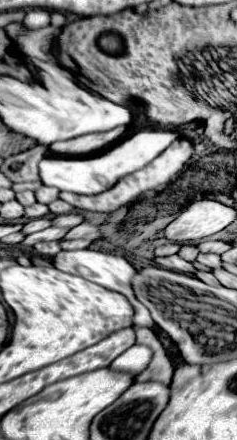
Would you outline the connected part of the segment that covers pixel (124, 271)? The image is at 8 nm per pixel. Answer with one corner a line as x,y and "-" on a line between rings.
82,249
82,251
60,251
58,255
54,255
50,259
50,263
56,267
56,269
62,269
66,273
72,273
72,275
80,275
88,281
94,281
106,289
112,289
112,291
118,291
122,295
126,295
126,299
130,299
132,307
134,307
134,323
140,323
140,327
148,327
148,319
150,319
150,311
136,299
134,291
132,291
132,277
136,275
136,269
120,255
112,255
112,253
102,253
102,251
94,251
94,249

